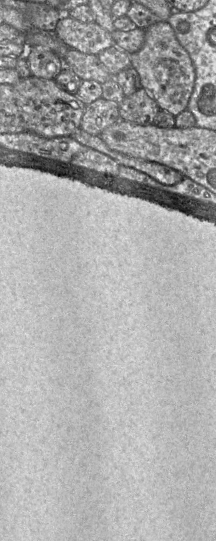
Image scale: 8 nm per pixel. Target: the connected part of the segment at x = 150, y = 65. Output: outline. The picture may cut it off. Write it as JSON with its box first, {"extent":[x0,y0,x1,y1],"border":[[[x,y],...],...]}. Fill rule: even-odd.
{"extent":[130,21,195,117],"border":[[[158,21],[146,28],[143,46],[130,57],[130,67],[137,72],[140,87],[150,93],[161,110],[176,117],[188,109],[195,86],[195,67],[188,52],[177,40],[174,29],[168,21]]]}

